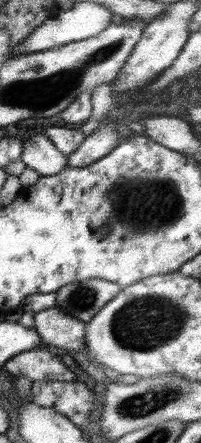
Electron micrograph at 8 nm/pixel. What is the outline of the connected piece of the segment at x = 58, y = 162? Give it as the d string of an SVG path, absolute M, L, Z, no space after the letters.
M45 133L31 135L24 142L21 159L27 167L43 176L51 176L68 168L67 155L61 153Z

